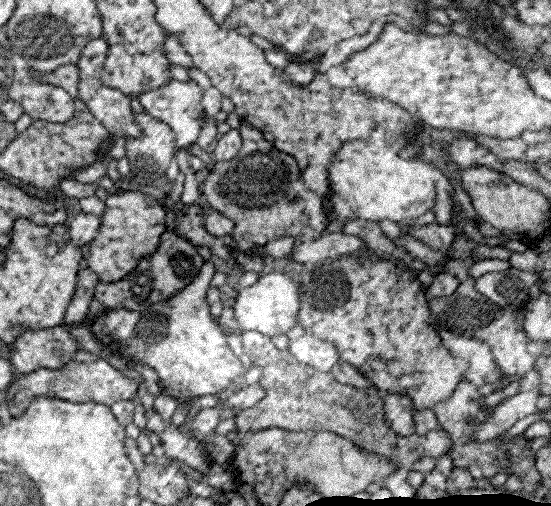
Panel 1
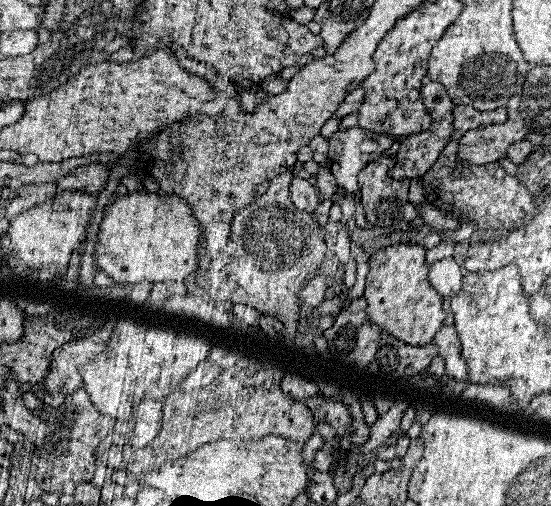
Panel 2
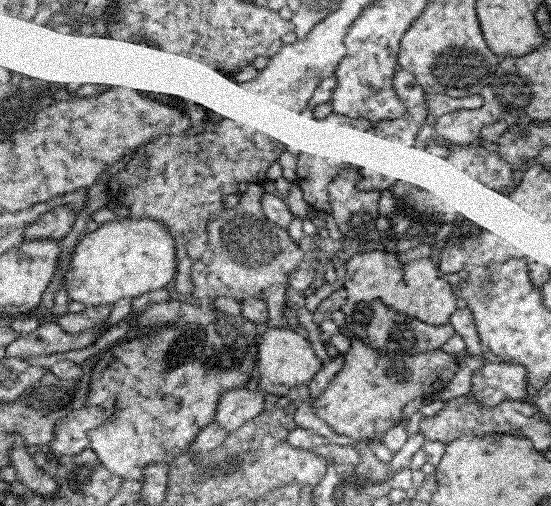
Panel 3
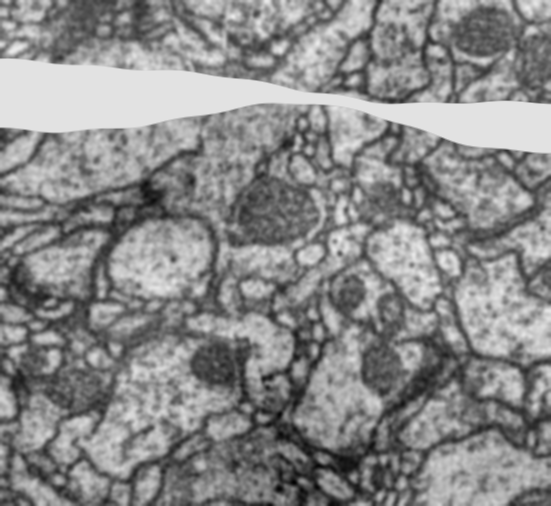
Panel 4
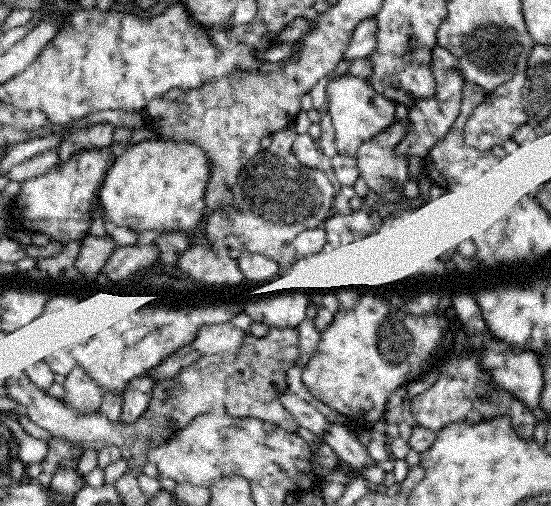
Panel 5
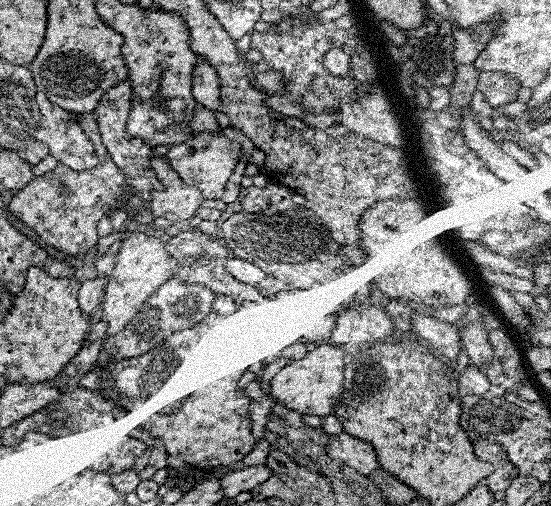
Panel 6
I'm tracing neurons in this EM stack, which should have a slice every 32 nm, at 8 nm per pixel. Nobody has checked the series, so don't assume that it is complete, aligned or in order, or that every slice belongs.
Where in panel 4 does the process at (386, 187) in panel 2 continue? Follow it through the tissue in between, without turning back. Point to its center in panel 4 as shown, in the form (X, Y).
(377, 180)

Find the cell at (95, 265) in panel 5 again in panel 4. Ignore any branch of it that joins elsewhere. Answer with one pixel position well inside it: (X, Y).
(100, 314)

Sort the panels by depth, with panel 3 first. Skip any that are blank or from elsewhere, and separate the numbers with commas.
3, 2, 1, 4, 5, 6

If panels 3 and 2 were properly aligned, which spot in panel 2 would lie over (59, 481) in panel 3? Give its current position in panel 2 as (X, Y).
(46, 426)

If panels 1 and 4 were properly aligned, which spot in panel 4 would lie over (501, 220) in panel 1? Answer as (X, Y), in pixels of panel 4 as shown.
(64, 276)

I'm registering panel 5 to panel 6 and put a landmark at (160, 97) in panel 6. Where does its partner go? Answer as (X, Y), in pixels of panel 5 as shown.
(405, 54)

